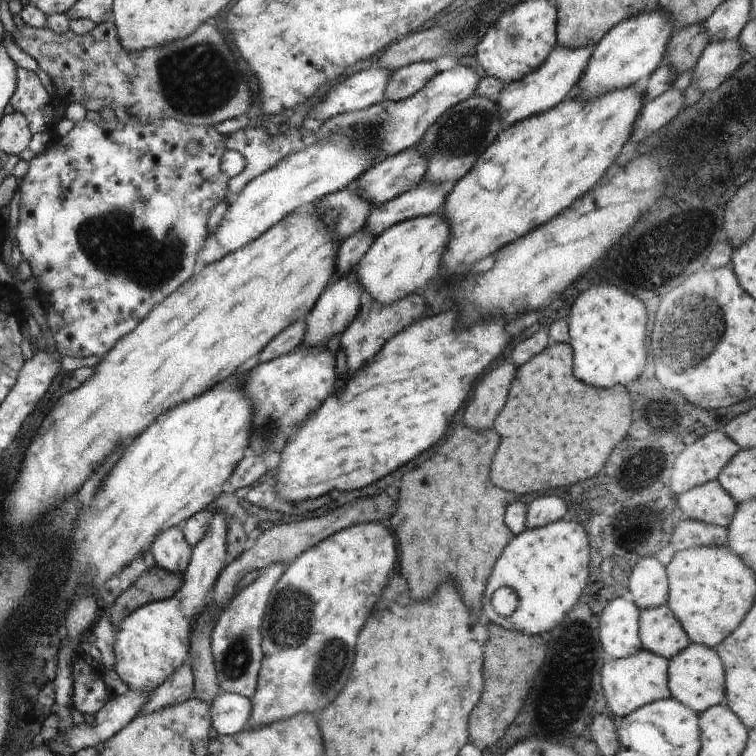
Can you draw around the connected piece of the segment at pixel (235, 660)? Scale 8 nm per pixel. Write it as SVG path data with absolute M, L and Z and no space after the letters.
M276 562L261 570L258 578L227 603L217 616L212 635L211 650L218 685L221 691L233 693L248 700L254 697L264 652L261 648L261 625L268 598L282 577L285 564Z

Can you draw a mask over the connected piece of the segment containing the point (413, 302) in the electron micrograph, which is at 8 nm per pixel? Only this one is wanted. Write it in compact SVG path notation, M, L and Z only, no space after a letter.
M364 291L356 318L342 332L340 338L340 346L346 351L346 362L348 363L346 376L352 375L364 362L375 356L392 336L420 319L420 314L424 312L424 308L426 308L426 300L420 294L411 293L390 305L384 305L373 300Z

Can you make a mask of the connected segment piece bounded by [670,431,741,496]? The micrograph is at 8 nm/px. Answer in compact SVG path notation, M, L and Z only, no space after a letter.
M723 431L708 432L678 454L670 476L676 496L717 479L722 468L740 451Z

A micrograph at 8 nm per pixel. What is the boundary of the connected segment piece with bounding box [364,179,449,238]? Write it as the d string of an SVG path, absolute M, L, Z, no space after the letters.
M424 179L419 186L397 198L372 206L364 227L376 238L397 223L440 213L445 208L448 193L442 183L430 183Z

